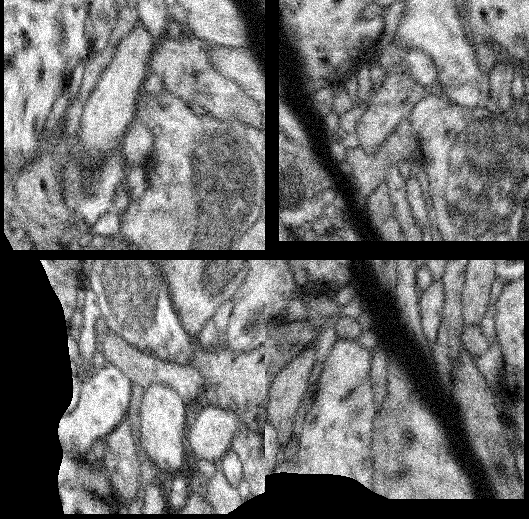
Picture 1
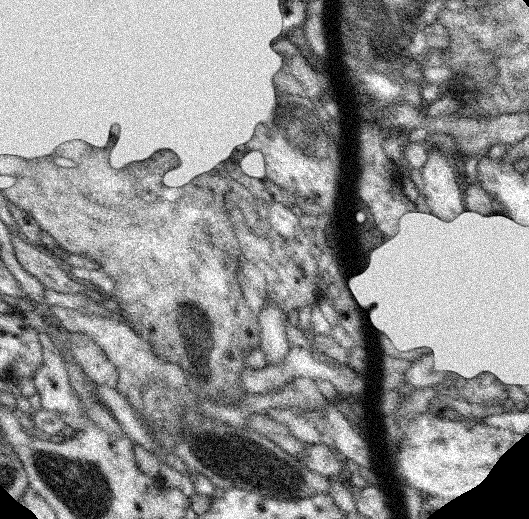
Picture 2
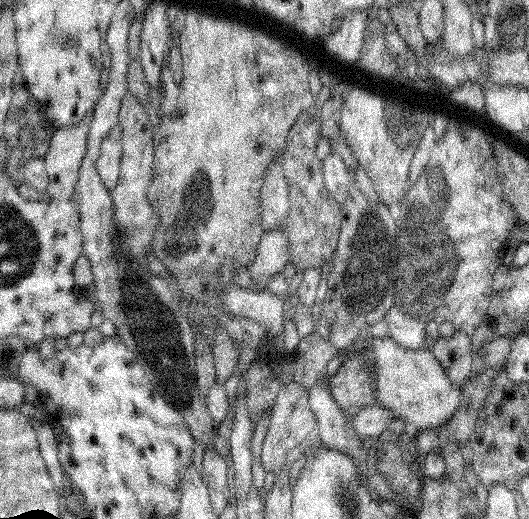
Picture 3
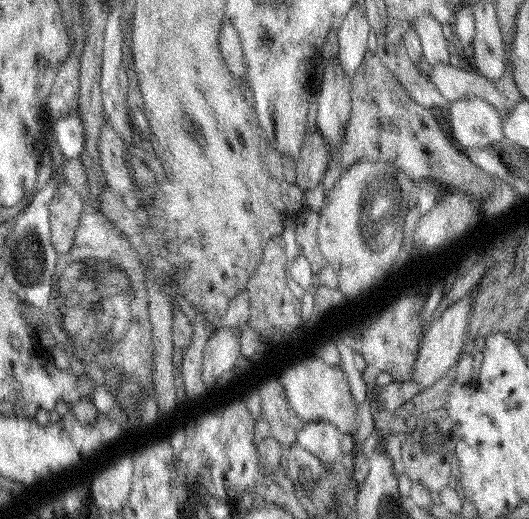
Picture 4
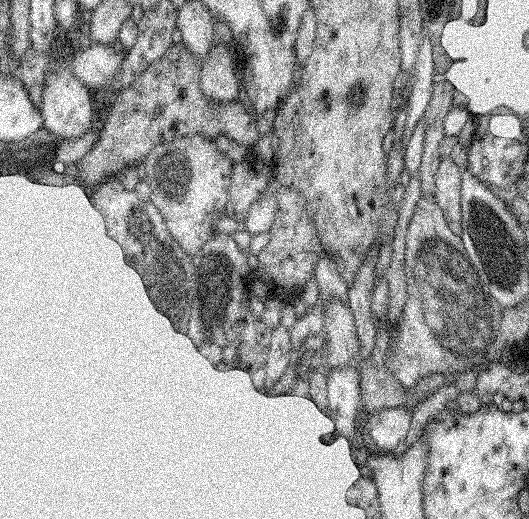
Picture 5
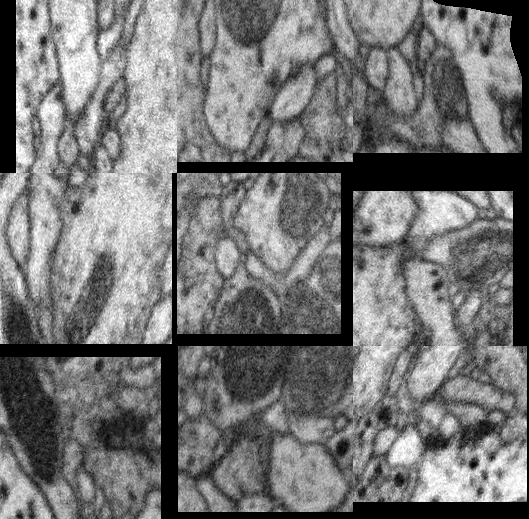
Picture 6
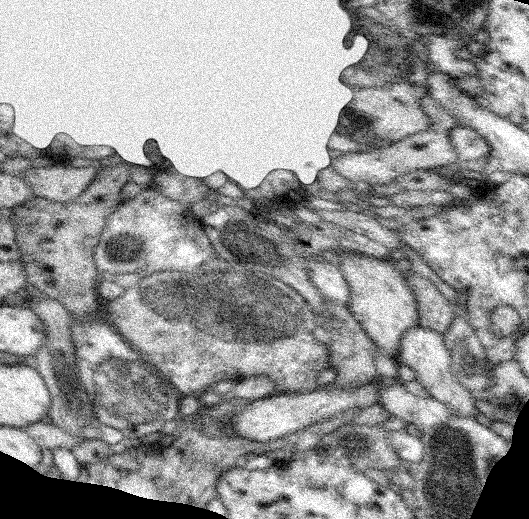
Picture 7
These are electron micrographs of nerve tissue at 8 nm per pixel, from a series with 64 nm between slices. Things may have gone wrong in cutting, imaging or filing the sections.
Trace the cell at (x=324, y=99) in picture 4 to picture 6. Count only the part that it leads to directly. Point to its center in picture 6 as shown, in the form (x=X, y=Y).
(x=286, y=139)

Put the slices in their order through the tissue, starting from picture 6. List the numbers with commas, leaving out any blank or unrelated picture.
6, 3, 2, 4, 5, 7, 1

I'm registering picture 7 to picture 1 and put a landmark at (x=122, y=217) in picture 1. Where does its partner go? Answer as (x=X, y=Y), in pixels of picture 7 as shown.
(x=194, y=394)

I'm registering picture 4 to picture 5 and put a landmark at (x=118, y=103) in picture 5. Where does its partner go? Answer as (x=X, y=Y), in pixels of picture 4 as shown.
(x=429, y=115)

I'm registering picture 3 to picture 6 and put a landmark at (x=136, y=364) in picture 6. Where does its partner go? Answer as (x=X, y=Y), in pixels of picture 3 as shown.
(x=262, y=272)

